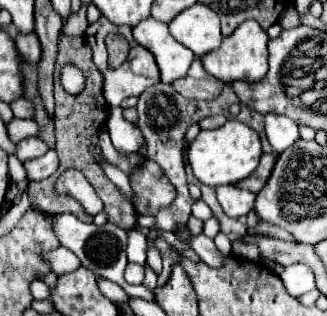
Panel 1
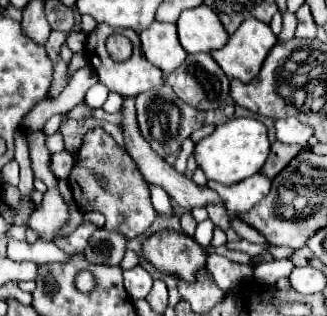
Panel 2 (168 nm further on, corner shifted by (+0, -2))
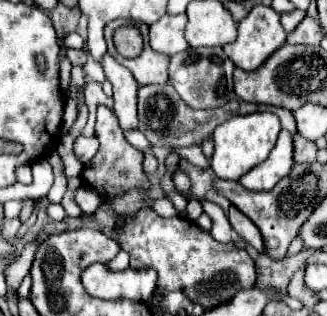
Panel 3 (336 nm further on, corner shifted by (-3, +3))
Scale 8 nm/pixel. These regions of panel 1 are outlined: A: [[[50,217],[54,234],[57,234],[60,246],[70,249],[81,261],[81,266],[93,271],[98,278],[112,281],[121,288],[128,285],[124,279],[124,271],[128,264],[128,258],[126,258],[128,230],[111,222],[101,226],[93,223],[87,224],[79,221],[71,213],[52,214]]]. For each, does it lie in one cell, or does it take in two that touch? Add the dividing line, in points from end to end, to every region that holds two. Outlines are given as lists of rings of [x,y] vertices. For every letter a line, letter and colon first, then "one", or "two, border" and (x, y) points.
A: one

